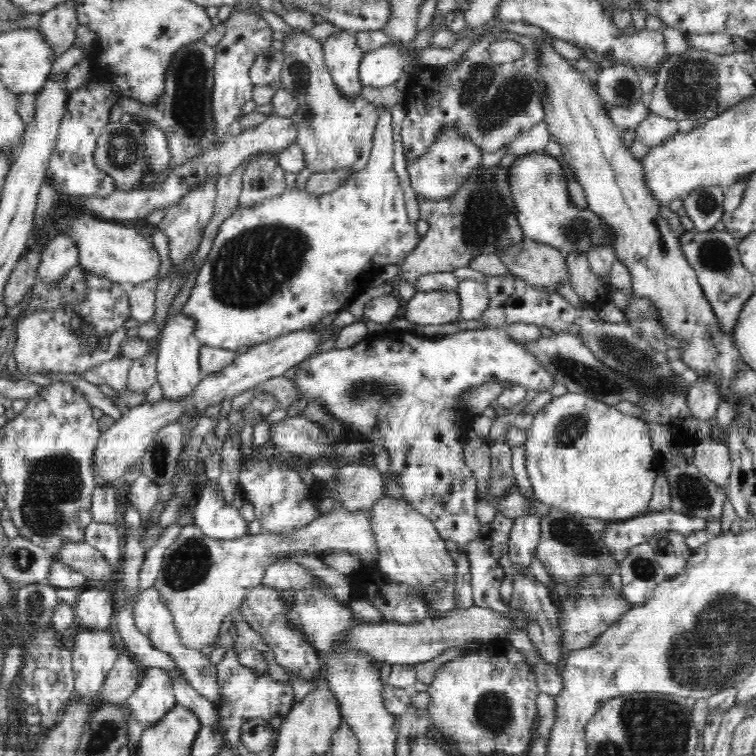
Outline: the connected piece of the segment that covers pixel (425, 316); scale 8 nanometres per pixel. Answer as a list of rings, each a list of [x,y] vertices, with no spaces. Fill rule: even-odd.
[[[454,290],[416,291],[401,315],[418,325],[435,325],[456,321],[460,311],[459,294]]]

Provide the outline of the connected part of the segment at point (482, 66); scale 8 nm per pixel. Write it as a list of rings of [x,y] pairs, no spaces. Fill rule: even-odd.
[[[488,32],[463,52],[449,73],[446,73],[446,65],[421,65],[410,72],[402,86],[406,113],[401,125],[401,136],[406,162],[424,156],[434,144],[434,138],[448,128],[457,128],[462,136],[483,152],[495,153],[516,136],[544,120],[541,101],[543,84],[539,81],[540,41],[506,32],[503,37],[521,44],[524,56],[509,63],[496,64],[490,58],[489,46],[500,37],[497,33]]]

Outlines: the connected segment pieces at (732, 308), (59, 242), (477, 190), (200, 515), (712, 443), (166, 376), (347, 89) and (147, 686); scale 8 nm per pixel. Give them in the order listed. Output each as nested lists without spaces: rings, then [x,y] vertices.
[[[716,228],[700,232],[691,229],[681,234],[680,247],[686,255],[688,263],[696,271],[700,286],[706,299],[718,317],[719,324],[725,332],[732,332],[738,322],[741,310],[750,296],[753,295],[752,273],[744,267],[737,249],[739,239],[734,238],[728,231]]]
[[[54,235],[45,239],[38,274],[38,280],[49,283],[58,282],[67,270],[78,265],[76,241],[68,235]]]
[[[480,164],[468,174],[466,182],[446,200],[432,201],[417,195],[416,199],[419,218],[429,223],[429,230],[400,264],[401,274],[398,278],[404,278],[411,285],[416,278],[426,274],[452,273],[457,268],[469,266],[480,254],[499,256],[499,252],[506,245],[524,240],[509,192],[508,168],[496,165],[484,170]]]
[[[214,483],[202,488],[192,511],[194,524],[210,538],[236,540],[248,534],[248,523],[244,521],[240,509],[230,507],[224,499],[224,492]]]
[[[704,439],[694,444],[692,463],[716,485],[723,488],[732,476],[732,462],[729,448],[722,441]]]
[[[181,310],[173,314],[161,330],[157,347],[157,381],[164,391],[164,400],[188,398],[203,377],[199,370],[202,345],[194,335],[194,326],[196,326],[196,321],[184,315]]]
[[[341,29],[323,42],[324,60],[342,95],[357,97],[362,88],[359,64],[364,51],[356,43],[356,32]]]
[[[158,667],[143,669],[138,688],[126,702],[142,728],[158,724],[158,720],[177,704],[170,673]]]

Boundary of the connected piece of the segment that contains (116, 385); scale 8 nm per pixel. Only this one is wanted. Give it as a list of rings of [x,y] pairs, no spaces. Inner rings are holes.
[[[117,357],[108,363],[100,364],[86,373],[79,374],[81,378],[92,382],[95,386],[108,385],[114,391],[122,391],[127,386],[127,376],[133,361],[126,357]]]

